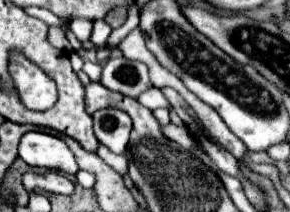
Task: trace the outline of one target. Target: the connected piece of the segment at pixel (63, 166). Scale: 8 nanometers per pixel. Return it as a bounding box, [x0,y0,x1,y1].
[19,132,79,174]

